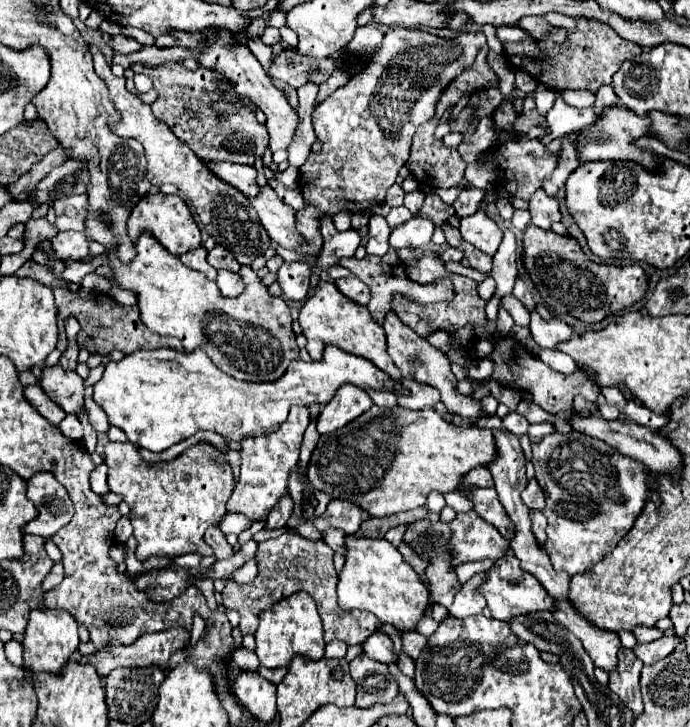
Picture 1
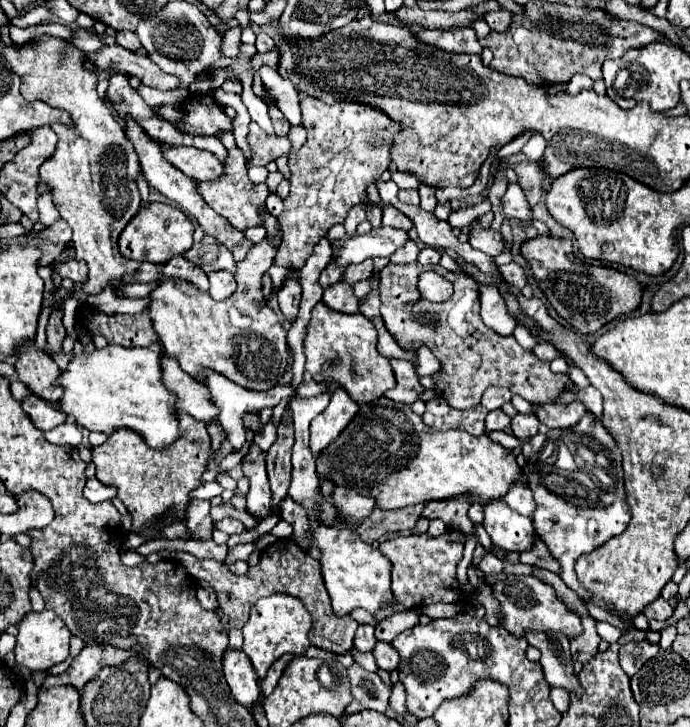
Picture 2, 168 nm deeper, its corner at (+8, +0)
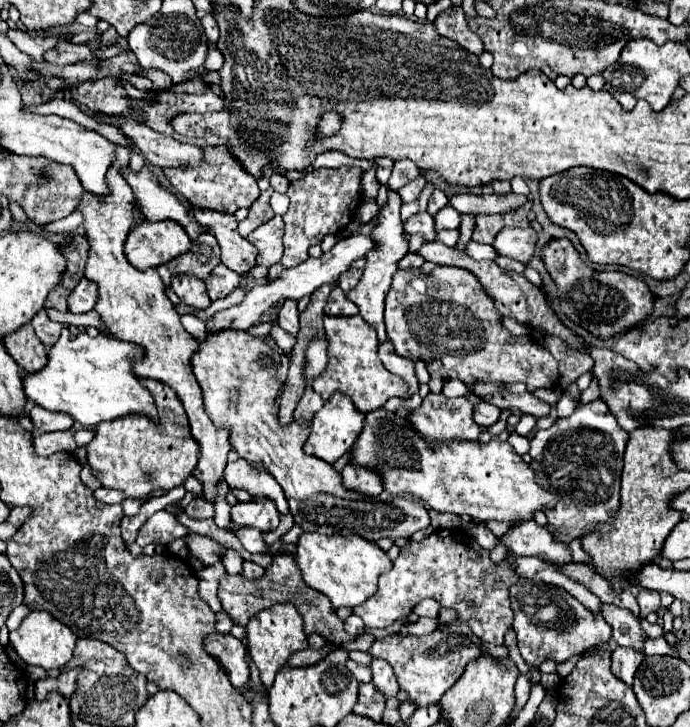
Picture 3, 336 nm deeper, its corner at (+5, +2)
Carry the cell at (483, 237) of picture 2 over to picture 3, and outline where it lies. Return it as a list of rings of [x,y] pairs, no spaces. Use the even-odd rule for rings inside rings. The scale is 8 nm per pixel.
[[[506,227],[502,229],[492,247],[498,251],[498,255],[516,259],[520,263],[528,263],[530,257],[536,253],[536,241],[538,235],[534,229],[518,229],[518,227]]]

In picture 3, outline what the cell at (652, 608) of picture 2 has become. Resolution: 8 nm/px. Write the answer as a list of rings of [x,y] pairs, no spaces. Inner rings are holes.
[[[642,589],[642,591],[638,591],[636,599],[640,605],[640,617],[646,617],[660,609],[660,593],[650,593],[648,589]]]

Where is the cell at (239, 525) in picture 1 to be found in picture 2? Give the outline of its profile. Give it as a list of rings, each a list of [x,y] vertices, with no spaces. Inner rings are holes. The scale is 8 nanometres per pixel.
[[[223,519],[223,521],[219,521],[217,523],[217,529],[225,531],[227,535],[239,535],[239,533],[245,531],[243,523],[241,521],[235,521],[235,519]]]

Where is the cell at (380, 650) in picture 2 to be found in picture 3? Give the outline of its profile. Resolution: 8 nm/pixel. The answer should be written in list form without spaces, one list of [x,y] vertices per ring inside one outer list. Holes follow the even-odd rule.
[[[374,659],[370,667],[374,673],[372,683],[376,685],[376,689],[380,693],[384,693],[386,697],[396,697],[400,687],[398,687],[398,681],[394,677],[394,669],[390,669],[390,665],[386,665],[386,661],[378,661],[378,659]]]

